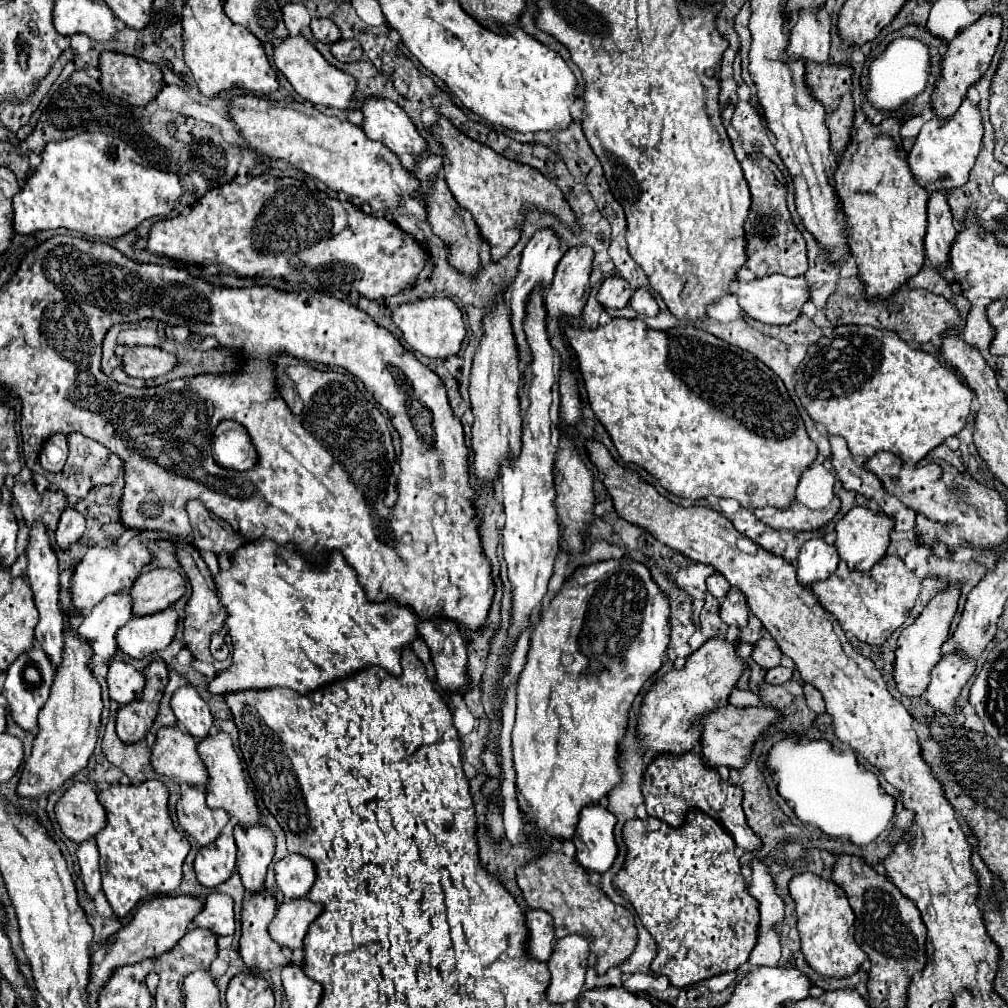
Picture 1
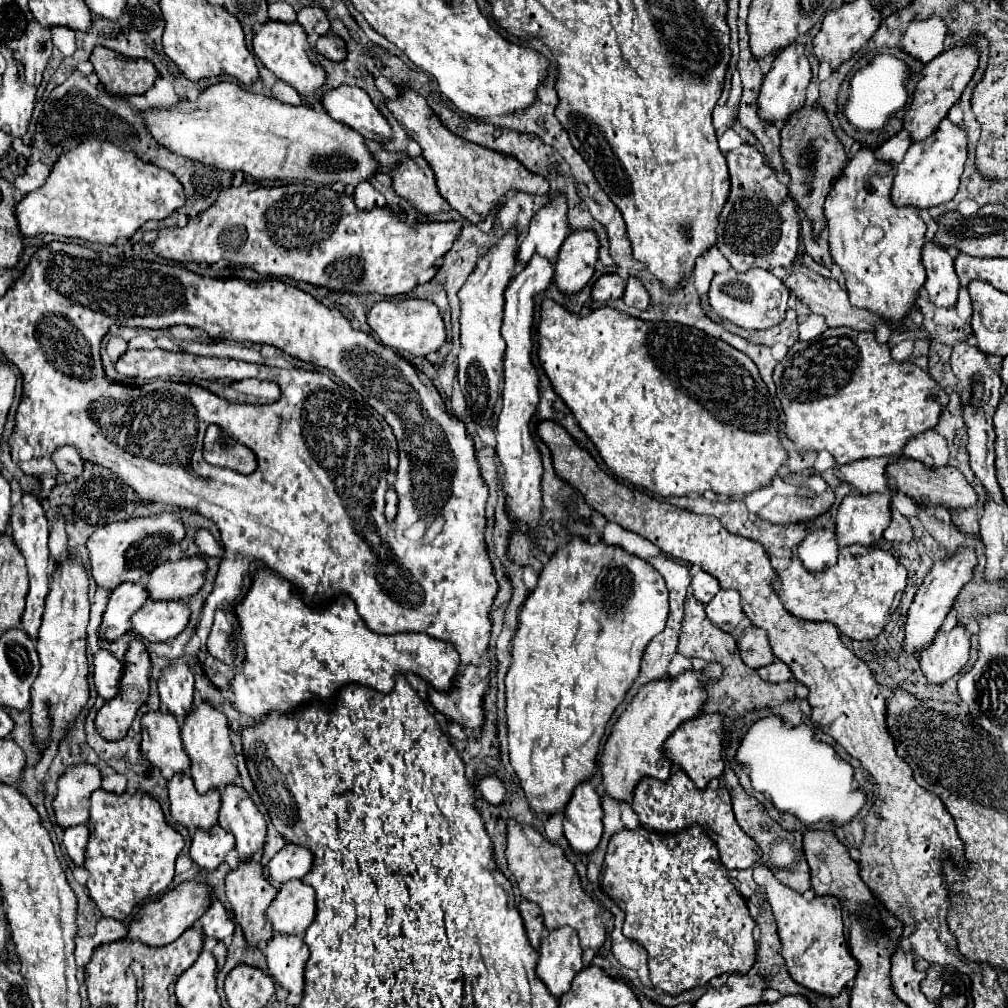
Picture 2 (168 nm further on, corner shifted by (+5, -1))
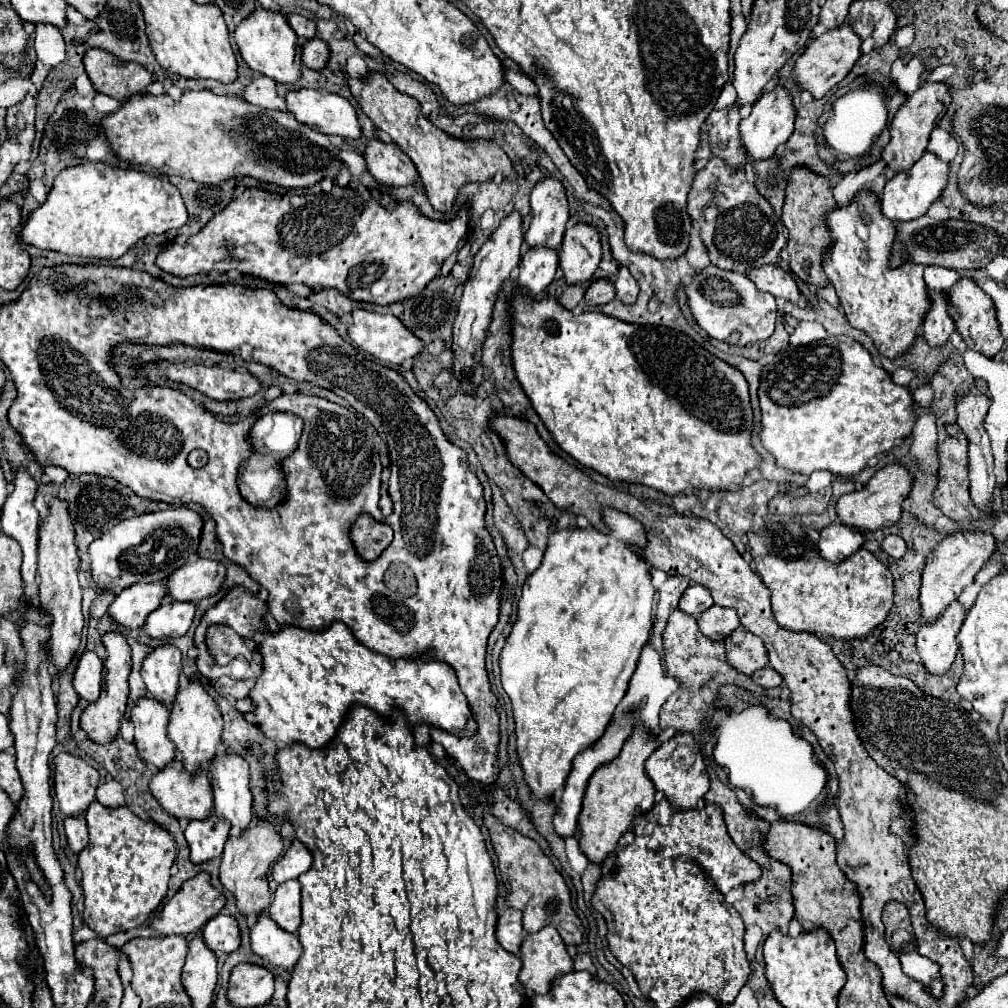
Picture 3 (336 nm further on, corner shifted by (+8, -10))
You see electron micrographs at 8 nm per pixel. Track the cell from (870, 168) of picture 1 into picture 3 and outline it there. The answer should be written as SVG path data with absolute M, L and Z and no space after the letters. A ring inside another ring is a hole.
M859 192L845 208L835 208L827 216L831 228L831 246L825 254L823 270L833 282L841 310L849 324L863 330L875 344L875 348L887 356L897 358L911 342L915 342L917 326L923 322L923 336L931 348L941 348L949 340L955 324L947 314L947 298L943 292L927 296L923 282L923 266L903 264L899 268L889 268L889 250L895 240L895 226L881 214L879 198L873 192Z

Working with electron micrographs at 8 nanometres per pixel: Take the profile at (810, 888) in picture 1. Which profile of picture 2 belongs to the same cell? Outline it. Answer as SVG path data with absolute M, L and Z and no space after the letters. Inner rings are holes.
M758 865L754 869L754 881L766 889L768 901L778 923L782 955L786 959L792 979L812 991L836 997L844 987L848 987L854 981L858 973L858 963L850 955L848 943L844 939L840 901L830 895L816 895L808 901L802 893L796 893L794 889L778 883L770 875L770 869L764 865Z

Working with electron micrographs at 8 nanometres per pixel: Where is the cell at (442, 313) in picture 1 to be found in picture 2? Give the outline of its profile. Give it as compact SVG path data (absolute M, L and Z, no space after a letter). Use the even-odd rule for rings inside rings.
M384 299L368 311L368 325L378 335L382 345L398 353L408 351L416 357L426 357L428 353L436 353L446 343L446 327L442 321L442 313L438 311L438 307L434 307L434 303L426 299Z

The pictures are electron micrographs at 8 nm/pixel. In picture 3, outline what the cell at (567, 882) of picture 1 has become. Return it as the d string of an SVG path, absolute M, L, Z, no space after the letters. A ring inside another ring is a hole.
M485 812L483 824L489 830L495 854L499 862L507 862L507 884L509 884L509 896L507 902L523 912L523 928L525 932L539 932L543 926L555 926L563 938L565 944L581 944L583 940L583 926L577 914L571 908L571 892L563 880L563 876L557 872L553 862L543 854L539 844L517 830L505 826L499 818Z

